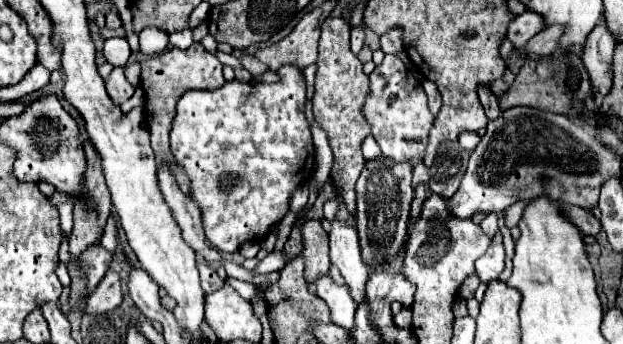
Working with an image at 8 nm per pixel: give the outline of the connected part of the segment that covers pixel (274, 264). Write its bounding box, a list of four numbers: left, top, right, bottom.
[253,251,285,275]

